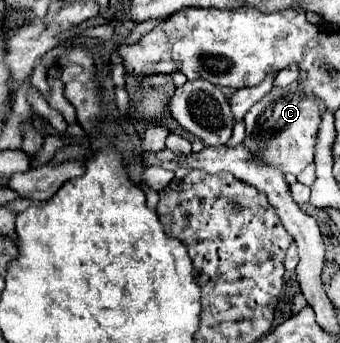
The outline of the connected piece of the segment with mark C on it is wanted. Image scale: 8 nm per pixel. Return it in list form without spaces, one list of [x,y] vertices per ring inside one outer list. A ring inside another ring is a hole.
[[[294,82],[284,88],[282,86],[272,88],[272,92],[266,94],[266,98],[262,98],[262,102],[254,104],[248,110],[244,122],[246,122],[244,144],[254,156],[274,166],[282,166],[284,172],[292,174],[302,172],[314,160],[314,146],[320,126],[320,108],[314,98],[306,96],[300,82]]]

